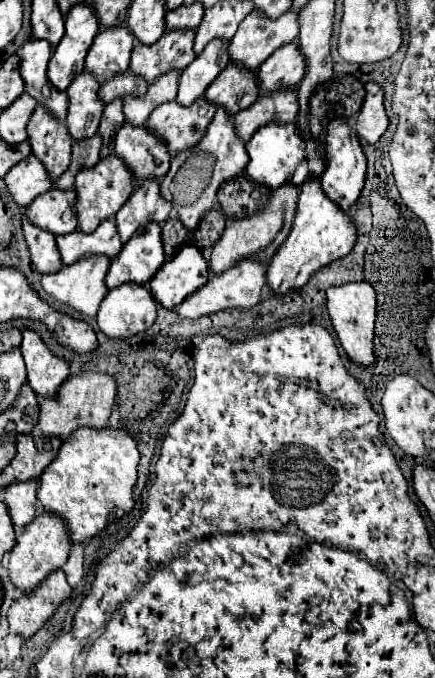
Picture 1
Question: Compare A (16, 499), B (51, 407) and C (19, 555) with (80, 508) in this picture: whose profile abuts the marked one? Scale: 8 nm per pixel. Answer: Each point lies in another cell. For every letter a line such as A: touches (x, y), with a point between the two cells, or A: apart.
A: touches (38, 488)
B: touches (85, 425)
C: touches (64, 522)

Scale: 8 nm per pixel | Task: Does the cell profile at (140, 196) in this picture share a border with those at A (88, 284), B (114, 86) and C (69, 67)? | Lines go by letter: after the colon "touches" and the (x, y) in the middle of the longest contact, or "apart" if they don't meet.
A: apart
B: apart
C: apart

